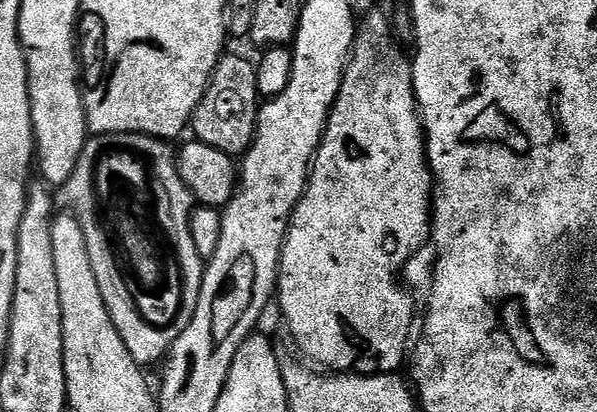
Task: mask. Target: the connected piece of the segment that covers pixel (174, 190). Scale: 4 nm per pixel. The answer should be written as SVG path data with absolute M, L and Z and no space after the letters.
M93 135L86 138L83 153L79 153L75 171L59 187L60 206L62 203L65 206L62 208L76 217L83 231L83 237L86 238L87 257L91 257L91 270L95 273L99 293L103 295L103 305L107 313L111 315L115 329L125 331L123 345L127 345L131 357L142 365L160 364L169 354L169 349L179 337L179 333L183 333L183 329L191 325L191 317L195 317L195 305L199 301L199 289L205 276L206 265L206 260L201 259L195 249L195 241L191 241L189 218L185 216L185 211L181 211L181 187L185 182L177 168L174 148L169 145L153 147L153 159L157 159L157 179L161 179L161 187L157 187L157 195L161 195L161 203L173 203L173 219L169 219L165 227L169 227L169 235L173 235L174 240L181 239L181 264L185 267L185 315L181 315L181 319L177 319L177 327L169 327L169 331L149 331L149 327L145 327L145 323L141 323L141 319L133 315L133 303L129 303L129 295L125 295L125 287L121 287L121 275L117 275L117 267L113 267L113 255L109 255L109 251L105 251L105 243L101 243L101 228L97 216L99 206L96 181L97 164L100 156L107 151L116 151L120 148L123 151L135 152L138 147L141 147L141 143L149 143L150 139L152 139L150 135Z

